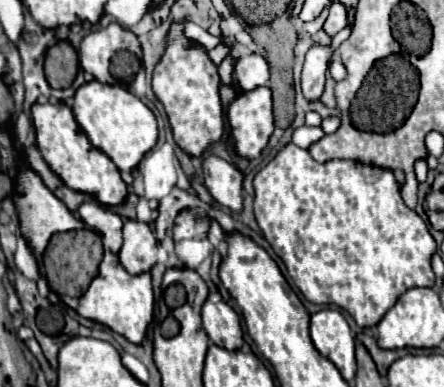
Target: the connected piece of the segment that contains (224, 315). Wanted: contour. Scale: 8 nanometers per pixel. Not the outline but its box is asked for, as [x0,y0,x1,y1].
[202,302,244,350]

